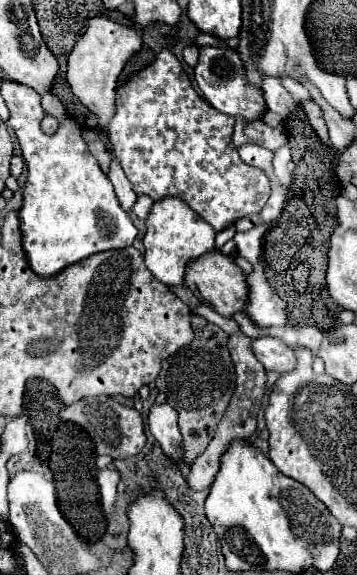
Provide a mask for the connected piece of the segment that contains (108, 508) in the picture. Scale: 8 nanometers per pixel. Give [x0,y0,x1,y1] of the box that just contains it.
[97,468,119,512]

